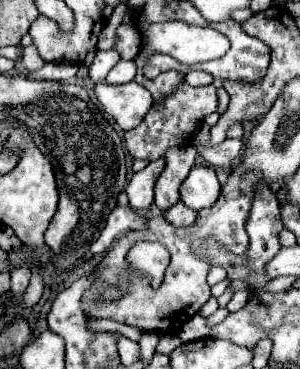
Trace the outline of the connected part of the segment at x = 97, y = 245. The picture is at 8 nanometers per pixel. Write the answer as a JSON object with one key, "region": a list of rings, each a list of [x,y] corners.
{"region":[[[116,206],[112,210],[112,214],[108,216],[108,224],[102,230],[100,238],[90,246],[92,254],[102,254],[106,252],[106,248],[112,244],[112,240],[120,234],[120,232],[128,232],[128,230],[148,230],[148,220],[142,214],[136,214],[132,208],[120,208]]]}

